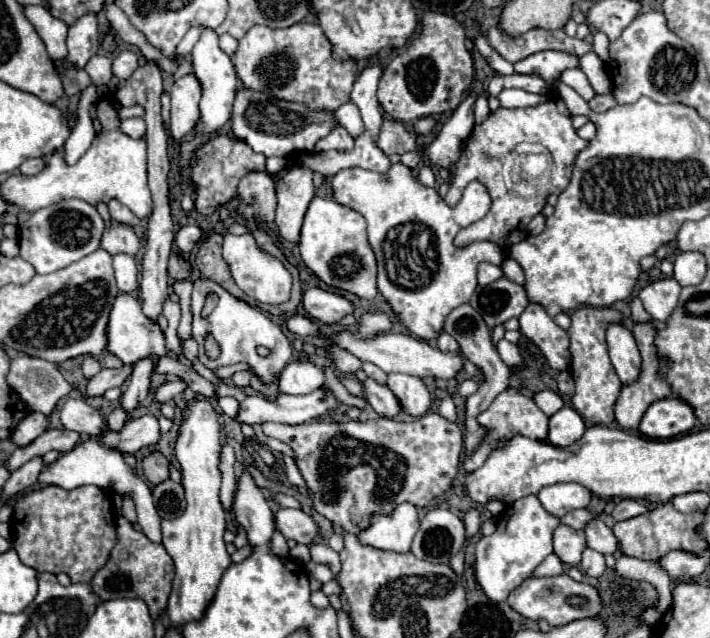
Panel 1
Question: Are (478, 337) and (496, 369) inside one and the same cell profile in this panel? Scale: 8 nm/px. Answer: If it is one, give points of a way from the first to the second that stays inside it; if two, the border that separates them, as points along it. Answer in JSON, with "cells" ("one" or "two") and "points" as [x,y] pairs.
{"cells":"one","points":[[497,366]]}

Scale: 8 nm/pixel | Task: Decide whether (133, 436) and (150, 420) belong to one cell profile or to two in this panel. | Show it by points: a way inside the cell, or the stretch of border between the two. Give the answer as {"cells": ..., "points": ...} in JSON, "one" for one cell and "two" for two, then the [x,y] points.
{"cells":"one","points":[[138,436]]}

